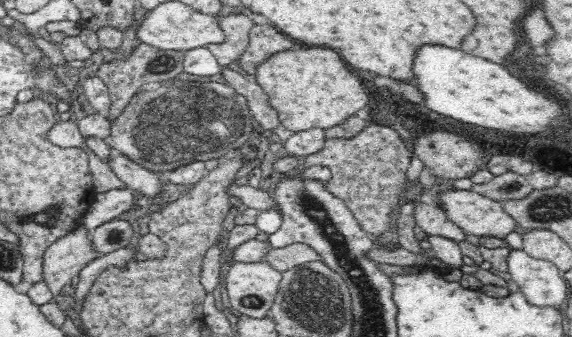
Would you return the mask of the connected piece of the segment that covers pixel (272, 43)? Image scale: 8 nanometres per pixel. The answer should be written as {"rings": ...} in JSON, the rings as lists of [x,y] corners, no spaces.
{"rings":[[[270,23],[255,24],[250,30],[250,43],[247,50],[238,58],[241,68],[249,78],[257,76],[258,68],[281,51],[290,51],[297,46],[291,38]]]}

